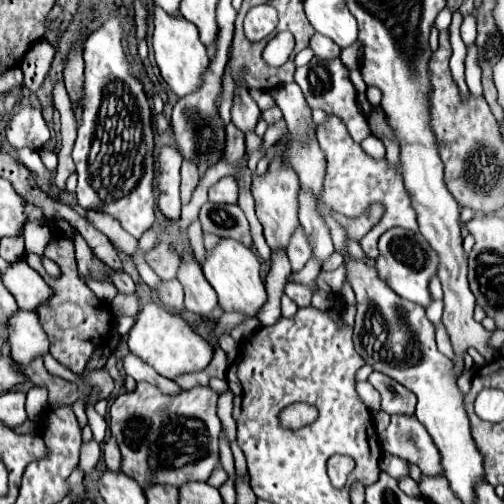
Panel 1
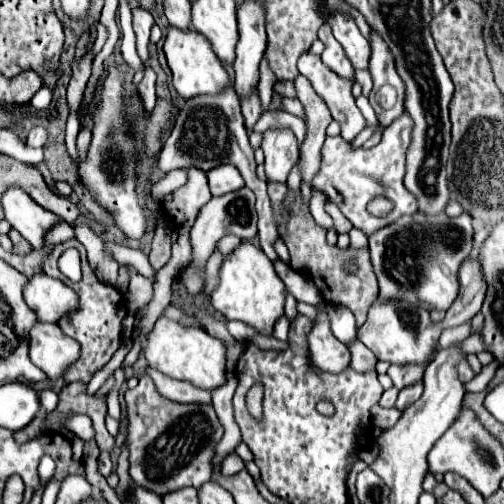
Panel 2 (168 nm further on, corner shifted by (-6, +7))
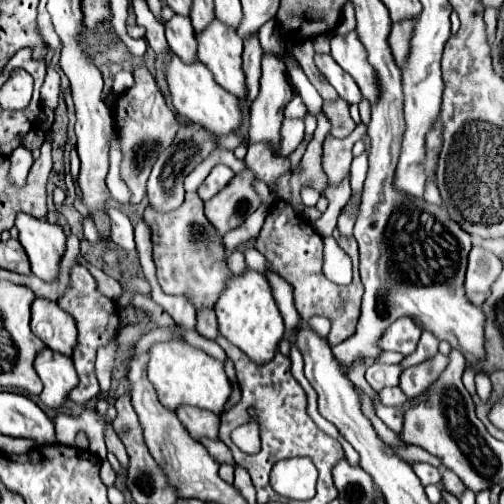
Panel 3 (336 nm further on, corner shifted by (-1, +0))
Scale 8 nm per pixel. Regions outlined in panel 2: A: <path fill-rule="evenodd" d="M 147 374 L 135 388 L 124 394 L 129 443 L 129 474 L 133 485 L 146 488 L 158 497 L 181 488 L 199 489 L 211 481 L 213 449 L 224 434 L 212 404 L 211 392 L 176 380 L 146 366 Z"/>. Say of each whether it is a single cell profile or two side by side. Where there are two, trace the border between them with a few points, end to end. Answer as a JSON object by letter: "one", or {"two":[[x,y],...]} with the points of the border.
{"A":{"two":[[146,374],[153,382],[157,391],[168,399],[179,403],[206,403],[210,405]]}}

